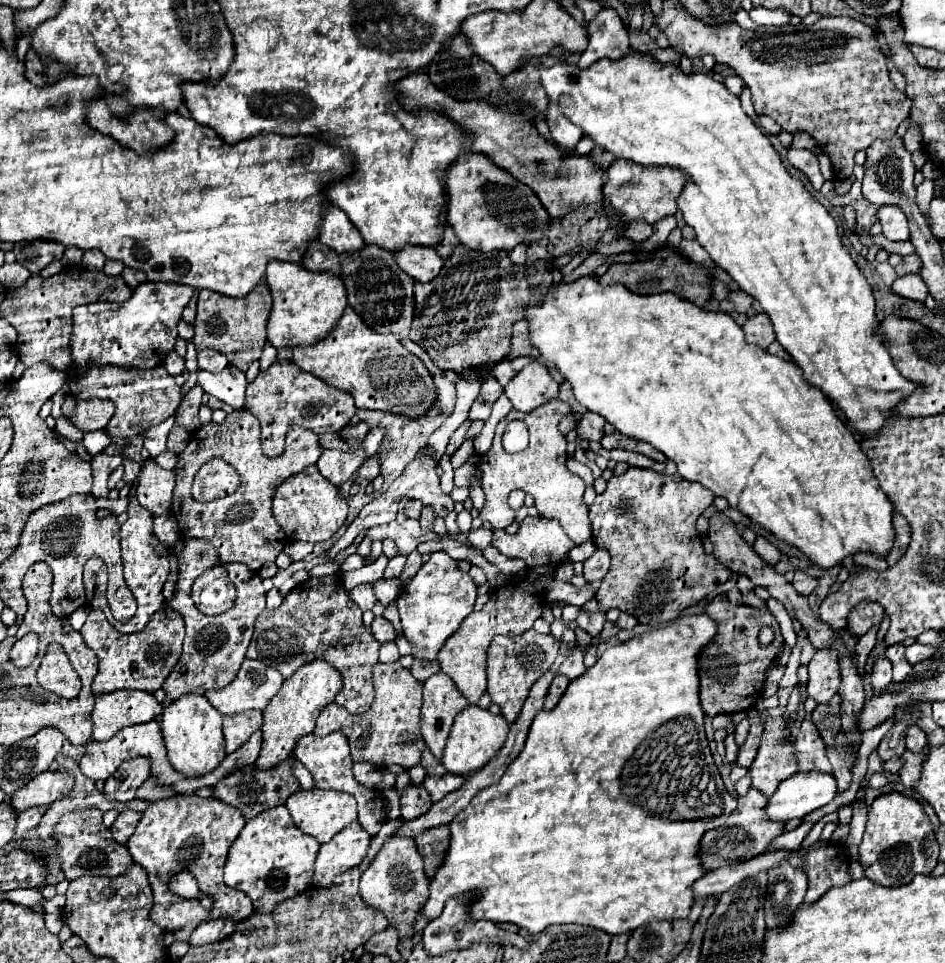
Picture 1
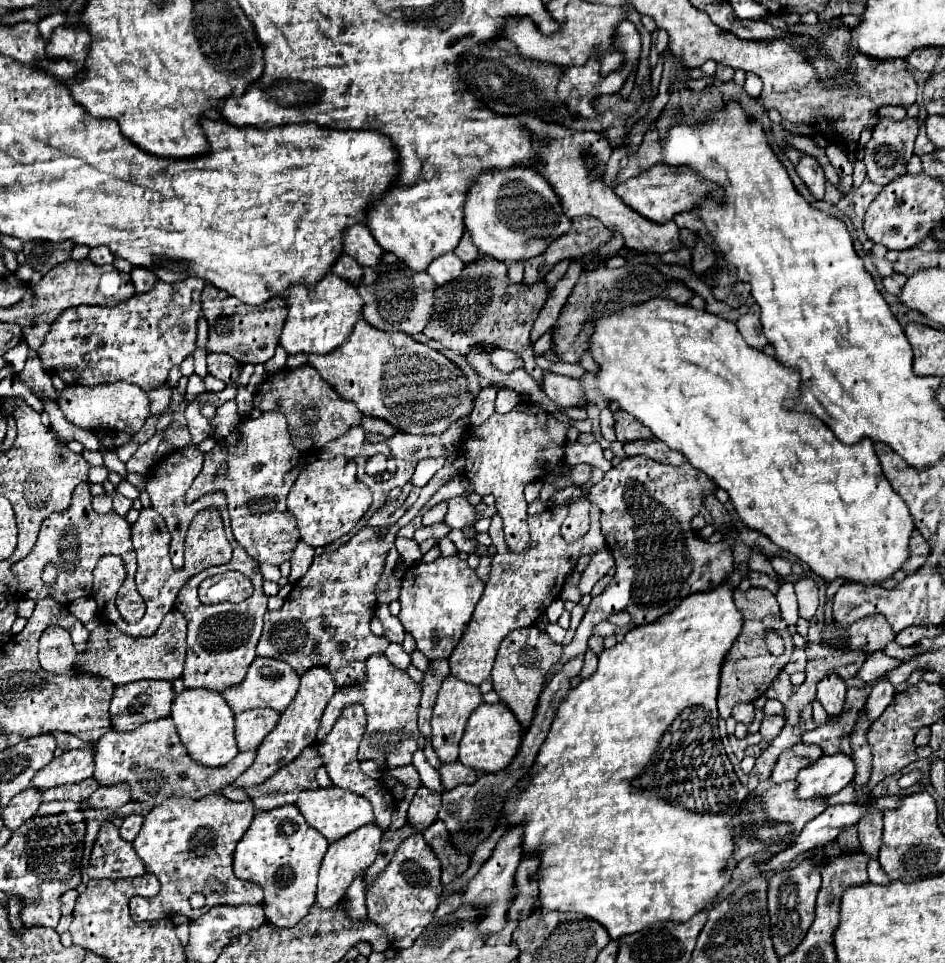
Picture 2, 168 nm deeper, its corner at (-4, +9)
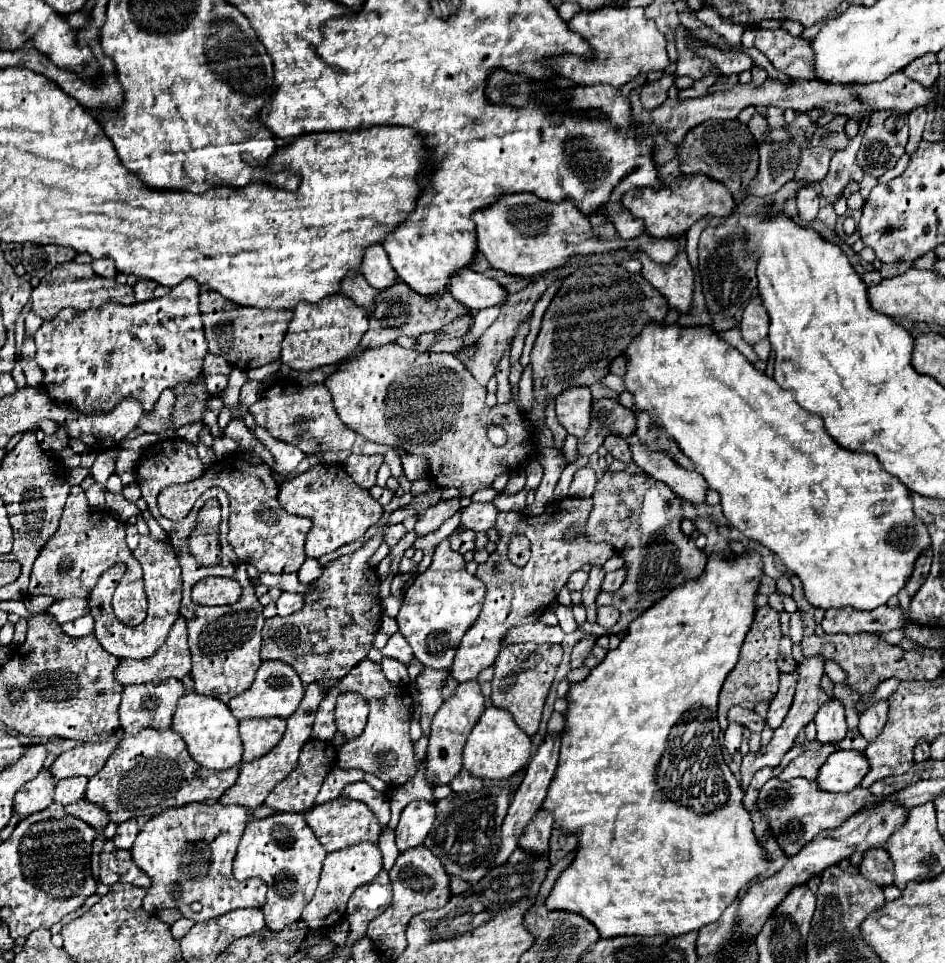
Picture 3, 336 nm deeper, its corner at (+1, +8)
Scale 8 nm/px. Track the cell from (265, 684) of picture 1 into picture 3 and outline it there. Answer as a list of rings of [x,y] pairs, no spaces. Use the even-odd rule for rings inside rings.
[[[262,661],[262,665],[256,671],[256,679],[244,695],[238,695],[236,699],[228,701],[228,707],[236,719],[250,719],[250,717],[290,717],[298,703],[302,701],[304,685],[292,667],[280,661]]]

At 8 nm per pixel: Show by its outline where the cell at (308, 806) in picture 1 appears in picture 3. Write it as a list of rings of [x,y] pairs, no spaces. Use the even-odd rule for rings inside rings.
[[[342,797],[336,801],[330,801],[330,803],[322,803],[322,805],[312,807],[310,811],[304,813],[304,819],[328,853],[338,851],[348,845],[354,845],[354,843],[360,843],[360,841],[378,843],[378,835],[382,831],[378,819],[364,803],[352,801],[352,799],[342,799]]]

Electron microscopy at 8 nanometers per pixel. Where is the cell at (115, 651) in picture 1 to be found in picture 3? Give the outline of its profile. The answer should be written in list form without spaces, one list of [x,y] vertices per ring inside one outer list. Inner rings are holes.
[[[182,617],[176,619],[168,639],[148,659],[122,659],[114,671],[114,677],[122,685],[132,683],[158,683],[164,679],[182,679],[190,673],[190,651],[188,651],[188,631]]]

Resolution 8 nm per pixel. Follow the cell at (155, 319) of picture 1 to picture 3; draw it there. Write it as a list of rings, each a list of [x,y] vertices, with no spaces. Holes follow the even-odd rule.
[[[184,279],[184,283],[172,287],[168,295],[144,303],[108,303],[88,311],[60,311],[54,319],[44,321],[34,335],[36,363],[44,371],[42,389],[52,399],[84,413],[110,411],[128,395],[140,399],[144,411],[150,411],[166,387],[174,387],[180,381],[192,381],[202,373],[202,359],[208,353],[208,347],[198,309],[198,295],[198,283],[194,279]]]

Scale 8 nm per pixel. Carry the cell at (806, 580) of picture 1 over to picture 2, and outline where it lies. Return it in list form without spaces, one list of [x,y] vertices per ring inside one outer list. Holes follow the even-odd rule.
[[[803,578],[795,584],[795,594],[799,600],[799,616],[811,620],[817,610],[817,584],[811,578]]]

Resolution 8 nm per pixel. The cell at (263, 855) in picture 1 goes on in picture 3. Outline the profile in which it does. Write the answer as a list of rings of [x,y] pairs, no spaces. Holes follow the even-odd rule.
[[[274,813],[266,819],[248,821],[238,845],[238,853],[234,857],[234,877],[260,877],[262,881],[266,881],[268,895],[262,907],[266,927],[280,931],[286,925],[298,921],[302,909],[310,903],[318,885],[324,857],[326,851],[324,847],[320,847],[316,835],[312,835],[312,829],[304,821],[302,813]]]

